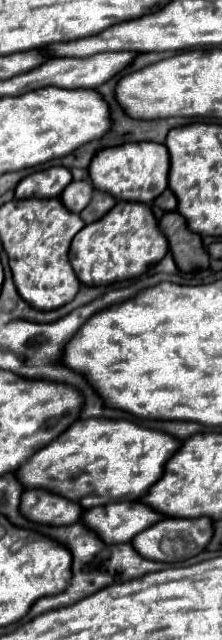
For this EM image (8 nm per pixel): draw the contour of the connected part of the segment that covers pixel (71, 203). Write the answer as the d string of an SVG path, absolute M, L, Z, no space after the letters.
M81 180L81 182L71 182L63 192L61 192L61 202L63 206L69 210L69 212L75 212L79 214L91 200L91 192L93 192L93 186L87 182L87 180Z

